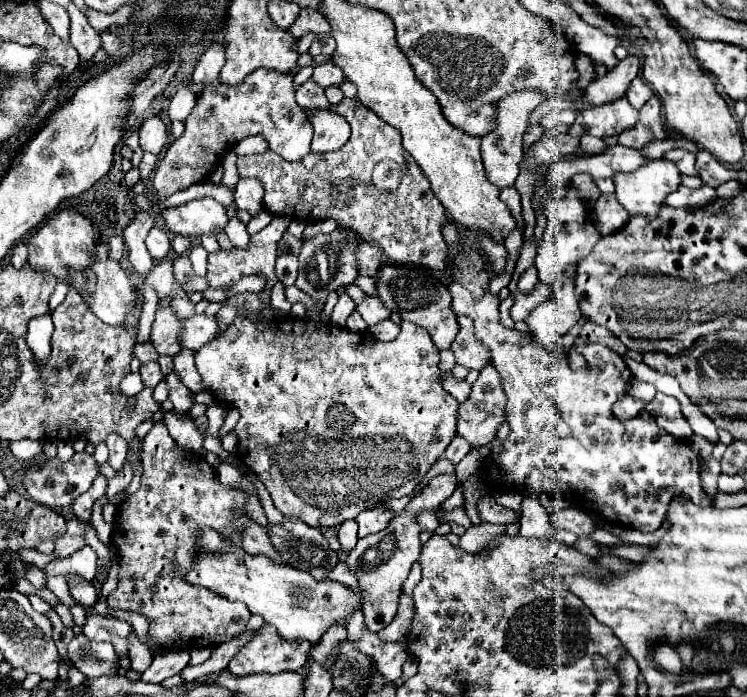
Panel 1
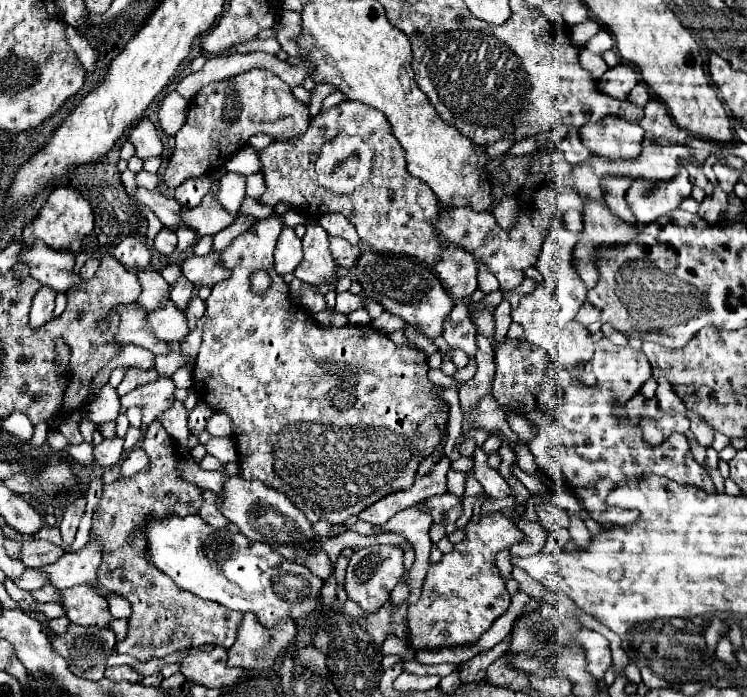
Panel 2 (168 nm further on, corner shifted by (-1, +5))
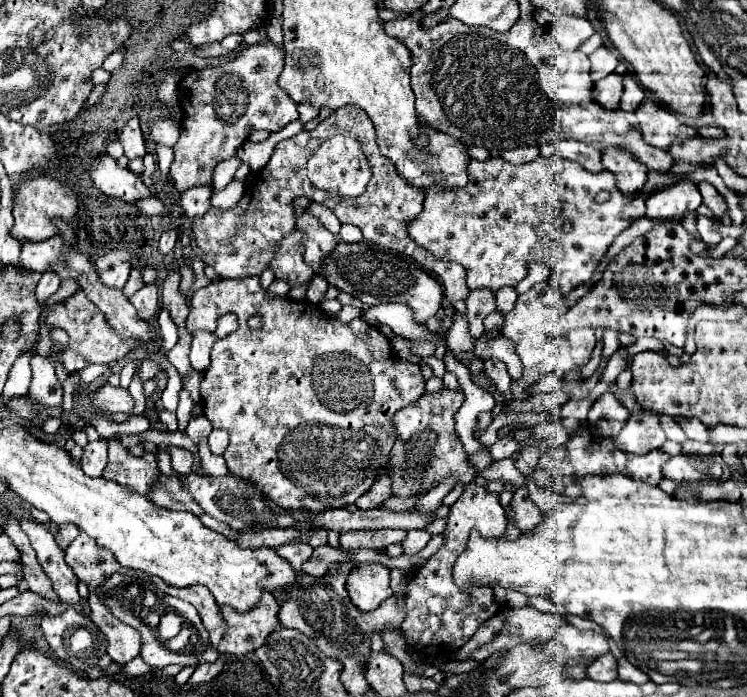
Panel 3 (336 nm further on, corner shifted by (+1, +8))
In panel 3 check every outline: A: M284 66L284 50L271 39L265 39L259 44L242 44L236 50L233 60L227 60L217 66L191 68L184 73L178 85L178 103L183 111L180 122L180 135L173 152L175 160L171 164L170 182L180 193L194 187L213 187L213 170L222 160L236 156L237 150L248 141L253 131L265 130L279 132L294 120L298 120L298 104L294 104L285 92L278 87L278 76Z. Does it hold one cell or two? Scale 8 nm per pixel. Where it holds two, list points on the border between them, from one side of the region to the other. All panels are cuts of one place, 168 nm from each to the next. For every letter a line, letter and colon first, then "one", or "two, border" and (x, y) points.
A: one

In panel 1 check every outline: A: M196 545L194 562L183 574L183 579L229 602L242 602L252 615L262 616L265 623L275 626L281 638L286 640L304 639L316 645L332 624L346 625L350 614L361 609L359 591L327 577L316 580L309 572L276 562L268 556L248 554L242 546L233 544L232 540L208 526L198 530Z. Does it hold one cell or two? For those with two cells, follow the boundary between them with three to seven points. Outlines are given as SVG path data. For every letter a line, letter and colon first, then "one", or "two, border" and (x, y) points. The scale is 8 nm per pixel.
A: one

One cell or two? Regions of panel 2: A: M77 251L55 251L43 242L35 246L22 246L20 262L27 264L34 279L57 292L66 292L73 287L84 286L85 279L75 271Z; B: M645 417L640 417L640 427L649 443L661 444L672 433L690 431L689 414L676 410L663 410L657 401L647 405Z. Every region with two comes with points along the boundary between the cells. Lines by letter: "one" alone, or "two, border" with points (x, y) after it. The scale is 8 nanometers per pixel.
A: one
B: one

